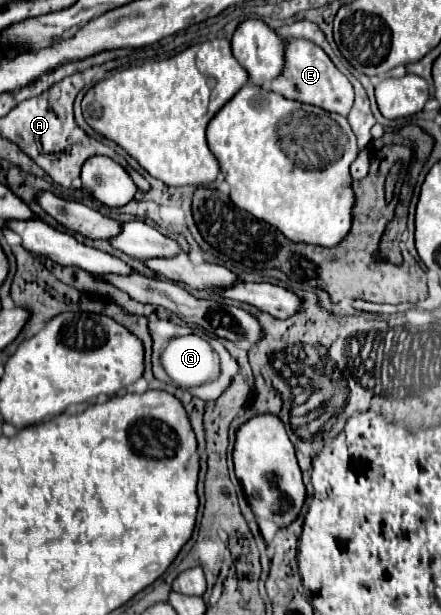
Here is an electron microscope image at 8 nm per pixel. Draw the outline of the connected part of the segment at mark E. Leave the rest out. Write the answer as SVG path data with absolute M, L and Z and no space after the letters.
M281 38L285 42L285 68L279 78L271 82L271 90L285 98L325 108L327 112L339 112L347 116L353 106L353 86L345 74L341 74L329 56L311 40L305 38Z

